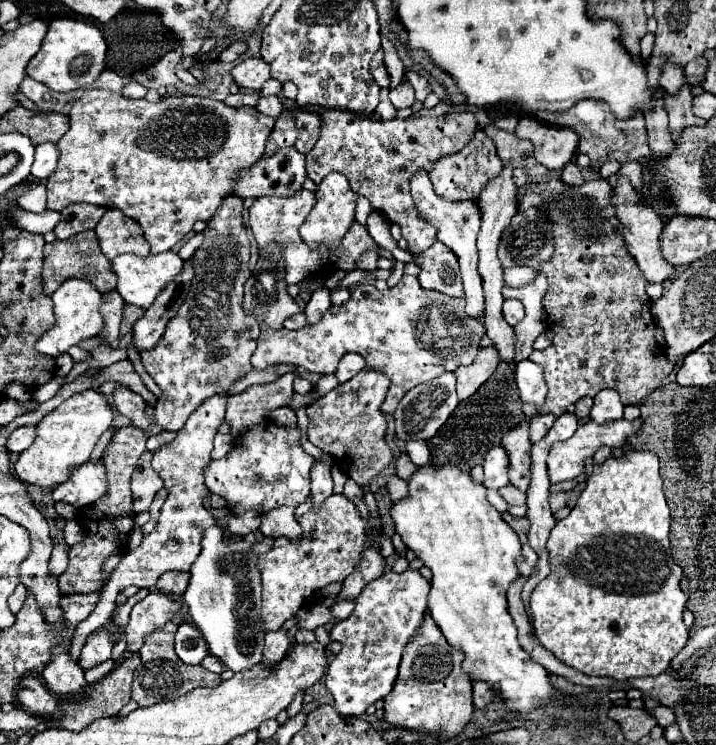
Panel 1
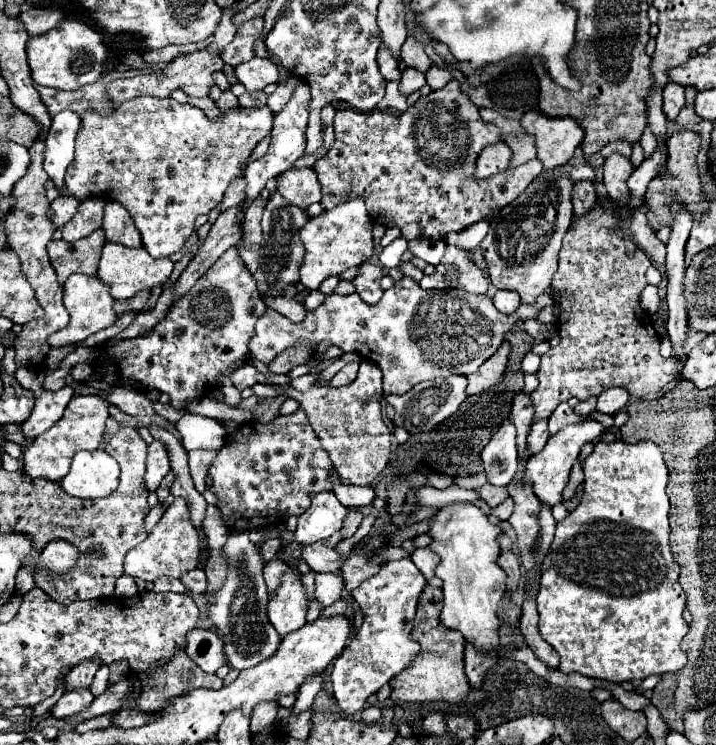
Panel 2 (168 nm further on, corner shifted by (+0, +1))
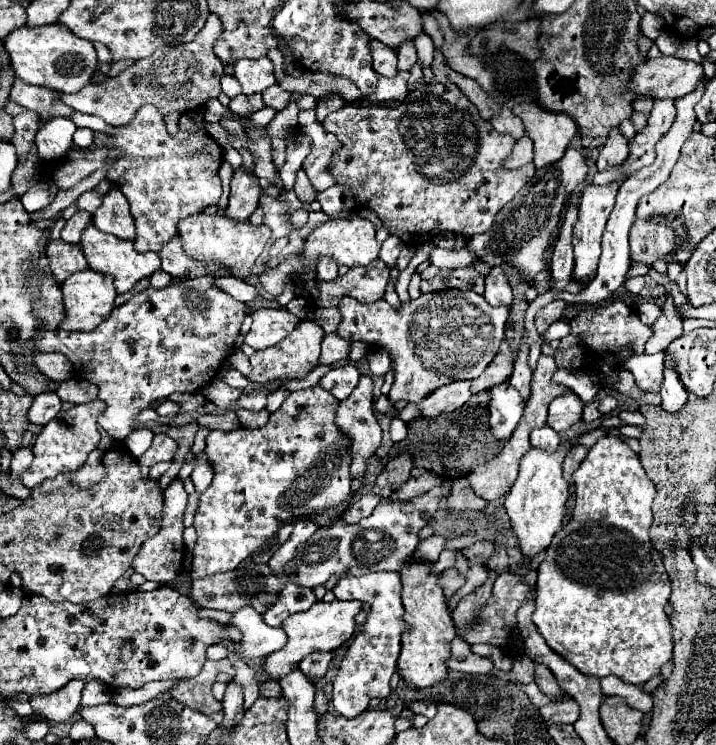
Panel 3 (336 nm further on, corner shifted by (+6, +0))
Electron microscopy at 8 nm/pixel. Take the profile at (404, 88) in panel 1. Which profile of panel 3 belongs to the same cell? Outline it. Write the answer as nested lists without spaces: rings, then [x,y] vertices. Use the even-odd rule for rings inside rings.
[[[411,41],[399,45],[397,49],[397,57],[399,57],[399,71],[409,71],[415,61],[417,61],[417,53],[415,53],[415,45]]]

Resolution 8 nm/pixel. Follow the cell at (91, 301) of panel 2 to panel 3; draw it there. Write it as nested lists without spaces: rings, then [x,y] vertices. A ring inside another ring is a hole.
[[[85,269],[79,273],[73,273],[69,279],[63,281],[63,303],[65,303],[65,321],[63,329],[67,331],[91,331],[95,329],[101,321],[105,321],[113,309],[113,301],[117,297],[113,279],[109,275],[97,273],[93,269]]]

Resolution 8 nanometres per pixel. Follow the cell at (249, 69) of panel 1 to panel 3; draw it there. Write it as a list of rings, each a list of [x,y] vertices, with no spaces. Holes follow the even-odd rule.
[[[259,57],[259,59],[239,59],[235,63],[235,79],[241,83],[245,95],[261,93],[269,85],[277,83],[273,75],[273,63],[269,57]]]

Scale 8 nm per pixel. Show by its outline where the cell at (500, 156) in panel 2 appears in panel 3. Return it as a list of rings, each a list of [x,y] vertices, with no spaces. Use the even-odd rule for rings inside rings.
[[[525,137],[515,143],[513,155],[505,161],[505,167],[517,169],[517,167],[523,167],[525,163],[531,163],[531,161],[533,161],[533,141],[529,137]]]

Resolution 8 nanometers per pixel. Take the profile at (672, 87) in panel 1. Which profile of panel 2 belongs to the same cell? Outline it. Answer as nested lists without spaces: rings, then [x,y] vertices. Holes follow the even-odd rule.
[[[669,82],[663,90],[663,112],[669,120],[675,120],[679,110],[685,106],[685,88],[681,84]]]

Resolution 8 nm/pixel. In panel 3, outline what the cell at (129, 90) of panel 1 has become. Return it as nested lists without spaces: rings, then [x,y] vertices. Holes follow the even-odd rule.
[[[211,13],[205,27],[191,43],[159,47],[153,51],[151,57],[135,61],[117,77],[105,79],[103,83],[89,83],[79,93],[59,95],[59,99],[71,109],[87,115],[97,115],[113,127],[127,125],[143,105],[155,105],[163,117],[167,117],[171,111],[177,113],[199,111],[211,99],[217,99],[221,95],[219,81],[225,75],[225,65],[213,53],[213,43],[219,39],[221,31],[223,31],[221,19]]]

